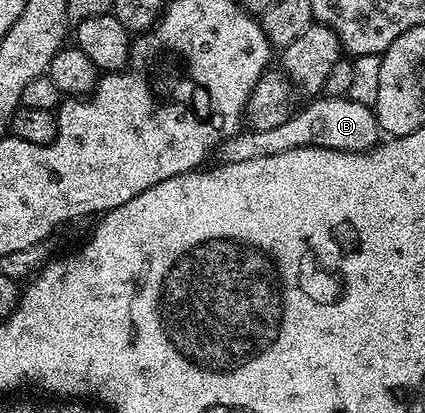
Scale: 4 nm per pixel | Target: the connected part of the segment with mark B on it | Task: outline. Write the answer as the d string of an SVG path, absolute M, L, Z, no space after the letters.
M326 96L325 98L314 98L311 99L309 103L310 105L308 105L307 108L299 107L297 111L290 115L288 122L280 122L280 126L272 126L272 130L260 130L259 132L255 132L253 130L239 130L236 135L230 136L224 143L218 145L216 156L219 157L217 159L223 164L231 164L232 162L248 162L252 158L268 158L272 154L284 154L286 150L296 150L297 148L331 148L332 150L340 150L341 152L367 152L367 150L375 147L375 145L379 143L378 136L380 137L380 129L378 127L378 119L374 117L374 110L371 105L352 102L347 97L330 96Z

